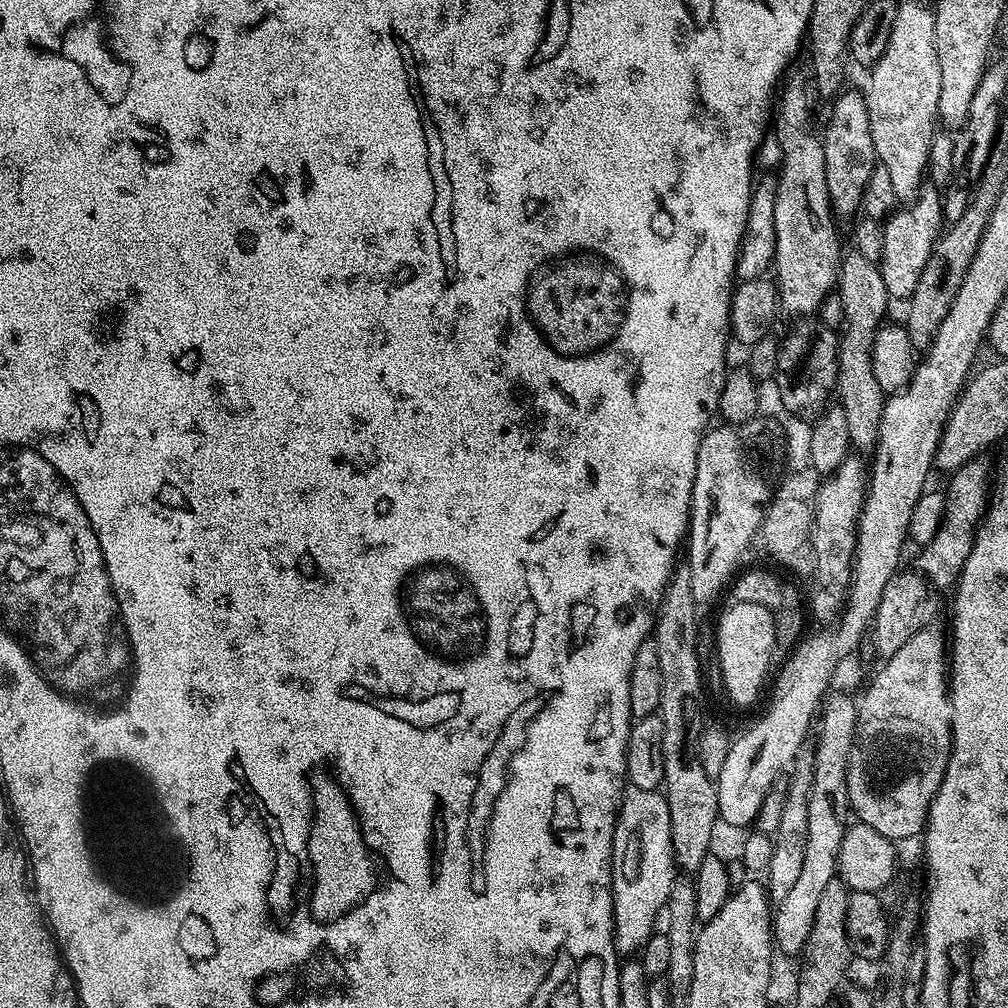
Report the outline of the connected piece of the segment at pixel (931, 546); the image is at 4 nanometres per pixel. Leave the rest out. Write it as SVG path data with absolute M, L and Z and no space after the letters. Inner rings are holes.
M975 458L947 477L948 488L943 489L946 510L942 518L942 526L938 526L938 534L930 538L930 542L919 549L916 556L915 571L928 581L933 589L951 589L960 578L960 572L966 566L966 558L970 558L970 550L976 541L976 530L980 526L984 513L990 503L990 485L994 480L994 472L988 469L984 458Z

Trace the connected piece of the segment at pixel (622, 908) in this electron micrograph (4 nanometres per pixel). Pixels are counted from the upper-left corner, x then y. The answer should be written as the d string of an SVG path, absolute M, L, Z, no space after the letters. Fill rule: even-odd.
M629 787L625 791L620 810L616 813L616 829L612 839L612 926L617 949L632 954L643 948L654 934L656 915L661 915L667 905L670 886L678 879L676 859L672 853L670 838L670 810L666 798L659 791L638 790Z

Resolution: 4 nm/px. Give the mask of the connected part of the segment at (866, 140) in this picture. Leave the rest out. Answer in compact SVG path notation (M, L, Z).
M841 91L831 101L832 113L828 125L822 131L822 143L826 154L826 186L832 199L832 210L837 217L855 217L860 212L862 194L870 174L878 166L874 141L870 134L870 114L867 113L865 93Z

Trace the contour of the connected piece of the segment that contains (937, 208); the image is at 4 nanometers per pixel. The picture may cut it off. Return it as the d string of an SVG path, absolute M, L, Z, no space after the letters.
M924 186L914 200L897 207L896 211L883 221L884 233L878 267L882 274L882 282L886 282L889 297L908 298L912 295L919 276L931 257L932 247L940 236L943 217L944 202L941 189L936 186Z

